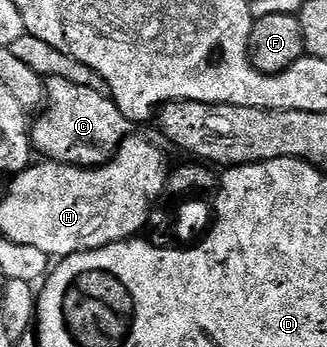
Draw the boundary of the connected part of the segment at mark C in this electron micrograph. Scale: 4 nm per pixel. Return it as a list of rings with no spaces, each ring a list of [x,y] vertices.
[[[61,77],[46,80],[47,102],[38,112],[31,128],[31,141],[36,152],[39,151],[44,160],[52,163],[70,163],[72,167],[94,169],[110,163],[119,146],[127,140],[129,121],[121,113],[110,94],[102,95],[97,89],[85,89],[85,85],[73,85],[73,81],[65,81]]]

